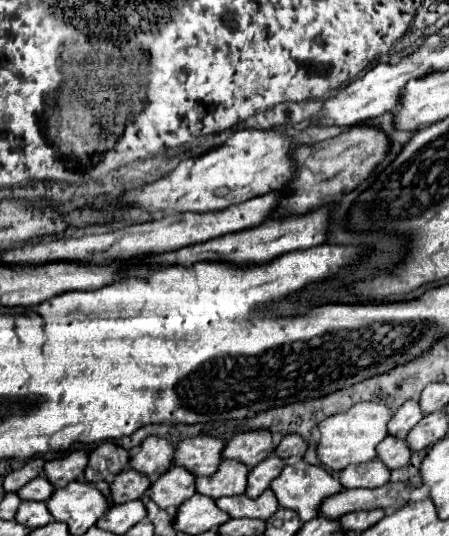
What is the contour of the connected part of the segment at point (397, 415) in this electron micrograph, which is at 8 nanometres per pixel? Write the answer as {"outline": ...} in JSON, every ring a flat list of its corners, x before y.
{"outline":[[416,400,404,402,394,414,392,420,388,422,388,434,394,438,406,438,408,432,422,420,424,414,420,414,420,408]]}

